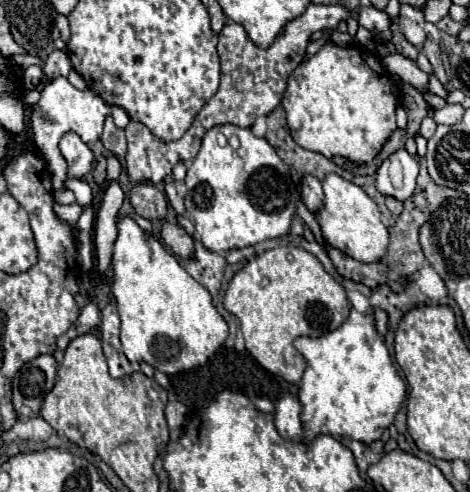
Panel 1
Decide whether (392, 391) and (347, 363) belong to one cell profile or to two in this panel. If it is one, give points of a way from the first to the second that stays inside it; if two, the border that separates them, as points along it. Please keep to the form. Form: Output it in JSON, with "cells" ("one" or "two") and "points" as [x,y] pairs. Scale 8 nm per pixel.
{"cells":"one","points":[[367,377]]}

